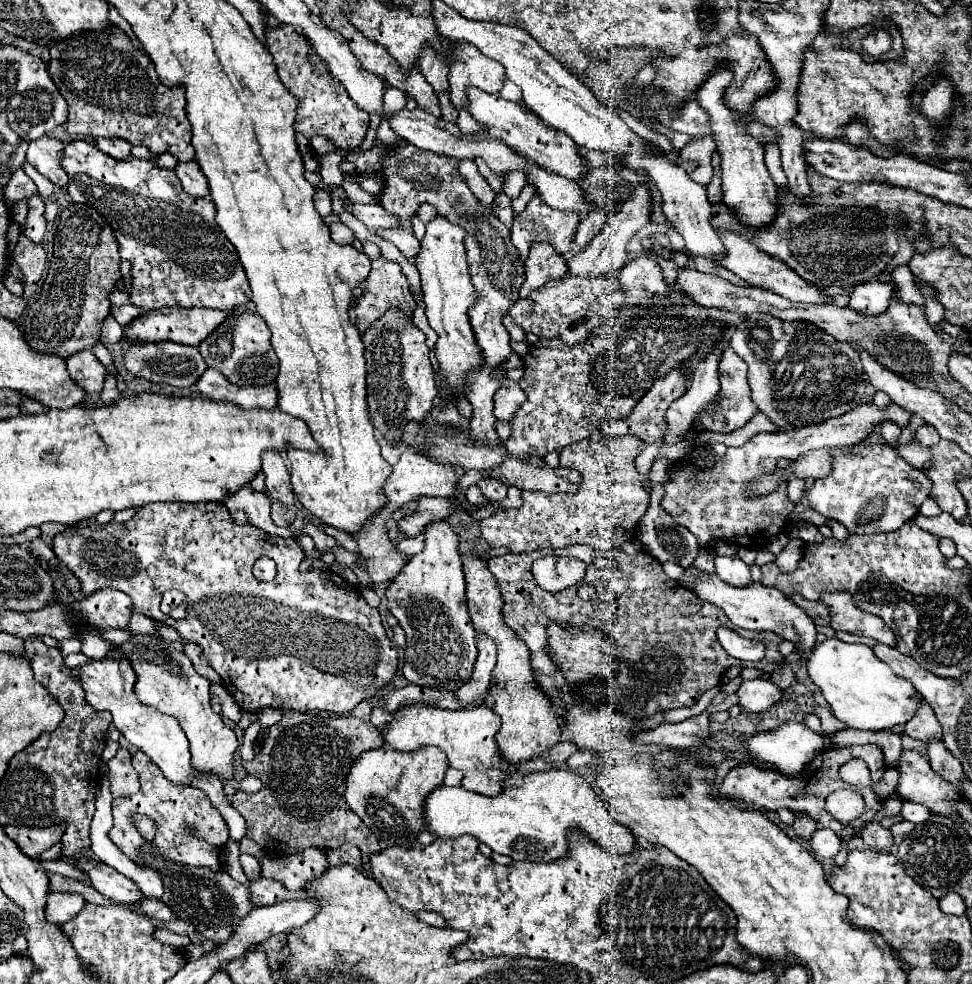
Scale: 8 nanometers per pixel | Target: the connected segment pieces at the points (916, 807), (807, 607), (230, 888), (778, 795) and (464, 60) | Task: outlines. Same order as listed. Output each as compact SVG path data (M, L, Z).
M904 802L902 816L904 816L904 820L908 820L912 824L922 824L924 820L930 818L930 810L922 804L916 804L916 802Z
M790 596L798 606L804 608L804 612L818 624L818 626L830 626L830 608L826 604L818 602L808 602L802 600L802 596Z
M140 814L133 816L133 822L140 834L146 838L146 846L142 848L142 856L136 862L136 866L156 868L160 872L162 882L166 886L166 904L172 908L172 912L180 920L194 924L194 928L198 932L202 932L204 938L212 940L216 946L222 944L222 940L228 940L230 932L234 932L234 928L238 926L238 920L242 920L242 916L246 916L246 912L252 910L248 888L244 884L236 882L226 872L214 872L210 868L186 866L186 864L178 864L174 860L162 858L158 854L158 850L150 844L156 834L154 822L147 816Z
M862 744L862 746L850 746L850 748L832 746L830 750L820 752L812 760L812 764L802 774L798 774L796 778L790 778L790 776L786 776L786 774L778 772L778 770L760 770L760 768L756 768L752 764L738 766L738 768L734 768L734 770L728 772L728 776L724 778L724 782L720 786L720 792L724 796L730 796L730 798L738 800L738 802L758 804L758 806L768 808L768 810L778 810L778 808L786 806L794 814L808 814L808 816L816 818L818 820L818 828L830 828L836 834L840 834L842 822L838 822L836 818L832 818L826 812L824 802L826 802L826 798L828 798L830 792L840 790L840 788L848 788L848 784L840 778L838 770L840 770L842 764L846 764L852 758L860 758L860 760L864 760L868 764L872 782L878 782L882 778L882 772L884 772L884 754L880 752L878 746L874 746L874 744Z
M456 42L454 44L454 52L450 52L450 74L448 74L448 80L450 80L450 100L454 104L454 108L458 110L460 118L458 118L458 128L462 134L468 134L468 136L474 136L474 134L480 134L484 132L486 128L474 120L474 116L470 114L468 110L468 96L466 96L466 90L470 86L474 88L480 88L484 92L490 92L490 94L498 94L504 80L506 80L506 72L502 68L502 64L496 64L494 60L486 58L482 52L478 52L472 44L466 44L466 42Z

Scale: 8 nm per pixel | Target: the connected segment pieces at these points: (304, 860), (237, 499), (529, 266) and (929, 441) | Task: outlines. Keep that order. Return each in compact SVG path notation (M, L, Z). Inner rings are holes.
M308 848L300 854L282 858L264 856L260 860L260 878L272 878L282 882L290 892L302 896L308 882L319 878L329 864L326 854L318 848Z
M244 486L238 492L230 494L224 500L224 506L232 510L242 510L252 526L258 530L266 532L268 536L278 536L278 538L296 538L296 530L292 526L280 528L272 522L270 518L270 498L264 492L252 490L252 486Z
M532 244L526 260L526 280L520 288L520 298L528 298L534 290L542 288L550 280L562 278L566 272L566 262L554 252L554 248L550 248L550 244Z
M930 424L920 426L920 428L916 430L916 438L918 438L918 440L920 440L920 444L922 444L922 446L926 446L926 448L930 448L930 446L934 446L934 444L938 444L938 442L940 442L940 436L936 434L936 430L934 430L934 428L930 428Z

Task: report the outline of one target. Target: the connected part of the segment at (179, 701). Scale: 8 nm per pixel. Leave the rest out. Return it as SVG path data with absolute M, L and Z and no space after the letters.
M134 634L134 640L122 644L120 650L130 658L132 668L138 676L134 686L136 696L144 704L154 706L160 712L174 716L180 722L190 742L192 768L198 772L214 774L224 782L234 780L234 774L236 774L234 752L238 748L238 740L234 730L224 724L222 716L212 710L212 704L210 704L212 694L210 694L208 678L200 676L194 670L190 660L186 660L186 654L176 648L176 642L162 640L158 636Z

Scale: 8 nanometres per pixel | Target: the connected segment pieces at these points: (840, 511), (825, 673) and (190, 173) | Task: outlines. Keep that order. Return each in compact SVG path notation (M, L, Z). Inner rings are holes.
M852 446L854 454L838 452L834 458L834 468L828 478L816 480L812 490L808 490L808 500L816 512L824 518L832 518L842 522L850 534L878 534L878 532L894 532L904 522L912 520L922 502L930 498L932 480L918 468L906 464L890 446ZM874 496L882 496L886 502L886 510L878 522L870 522L870 526L858 524L858 514L866 502Z
M828 638L814 646L808 658L808 674L816 686L820 686L834 716L846 724L846 728L860 730L890 730L912 720L920 706L920 694L906 678L896 676L890 666L878 660L870 646L846 644L838 638Z
M186 162L186 164L178 164L176 166L176 176L180 178L182 182L182 188L190 194L190 196L198 196L198 198L206 198L210 194L210 188L208 188L208 180L206 176L202 174L198 162Z

